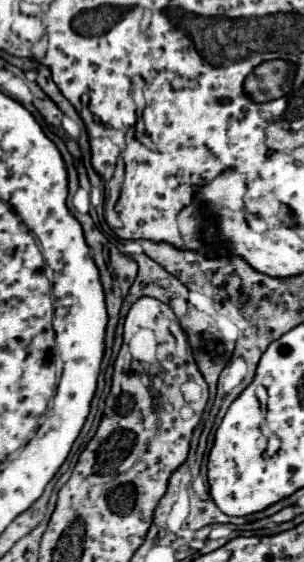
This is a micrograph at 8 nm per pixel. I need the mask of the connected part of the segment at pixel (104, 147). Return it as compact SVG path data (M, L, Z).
M109 137L91 140L90 148L93 170L101 178L109 178L113 174L113 168L115 168L115 162L117 162L117 156L121 154L121 150L117 146L113 146Z

